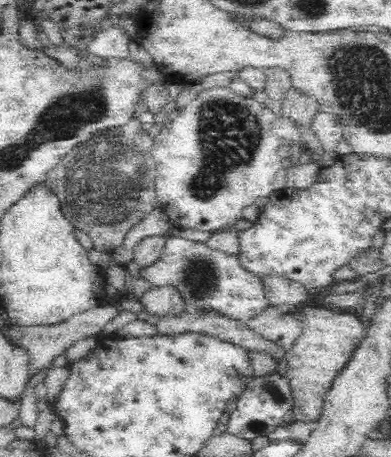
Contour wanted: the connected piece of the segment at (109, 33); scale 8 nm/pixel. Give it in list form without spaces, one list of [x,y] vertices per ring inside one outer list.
[[[113,21],[111,25],[105,26],[103,31],[94,34],[94,38],[87,44],[86,53],[100,56],[105,59],[108,57],[127,57],[128,44],[132,40],[128,39],[126,30],[122,28],[122,24]]]

